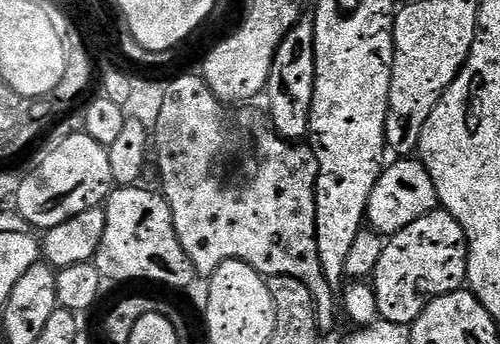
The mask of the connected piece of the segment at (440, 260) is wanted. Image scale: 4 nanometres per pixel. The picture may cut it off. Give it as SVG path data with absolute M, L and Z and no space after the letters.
M443 209L411 221L399 233L388 236L371 286L377 298L377 313L384 322L411 325L431 299L460 291L467 283L469 243L463 225Z

